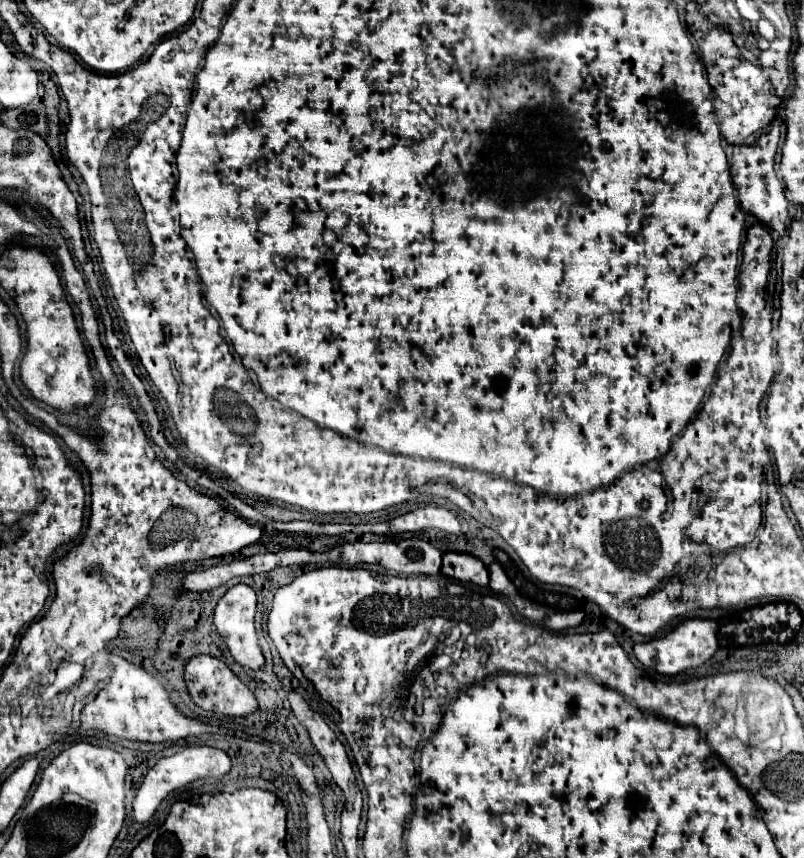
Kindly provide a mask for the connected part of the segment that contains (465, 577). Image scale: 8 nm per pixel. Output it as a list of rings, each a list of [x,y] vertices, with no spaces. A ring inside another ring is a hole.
[[[447,552],[443,556],[441,572],[447,578],[453,578],[453,580],[459,580],[459,582],[473,582],[477,586],[487,586],[489,584],[487,566],[479,558],[475,558],[471,554]]]

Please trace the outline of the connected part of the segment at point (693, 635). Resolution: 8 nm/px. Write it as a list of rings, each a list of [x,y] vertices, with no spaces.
[[[691,618],[691,620],[681,622],[673,632],[669,632],[663,638],[653,638],[649,642],[635,644],[633,652],[643,666],[649,666],[649,668],[653,668],[653,670],[657,670],[659,674],[665,674],[665,676],[675,676],[683,670],[697,668],[697,666],[705,664],[719,648],[717,636],[719,636],[719,624],[715,620]]]

